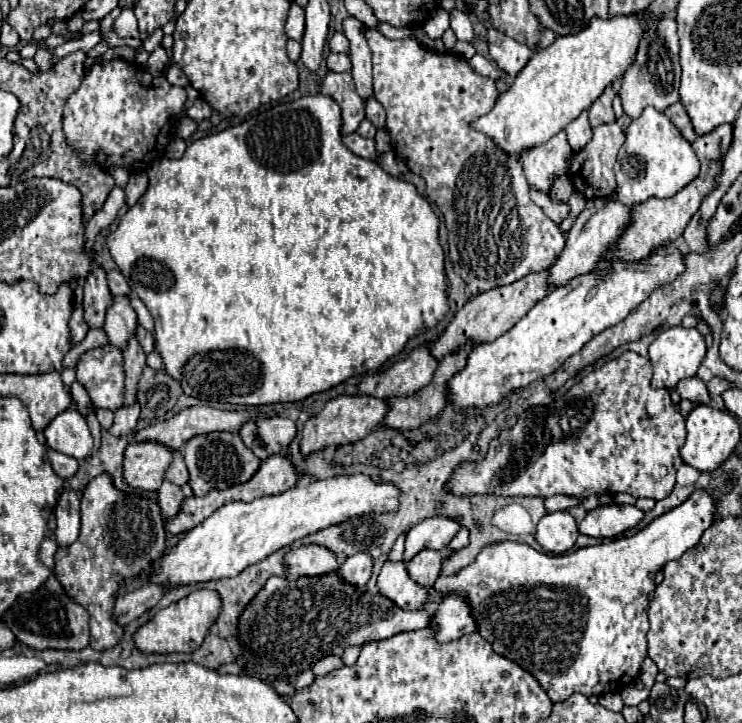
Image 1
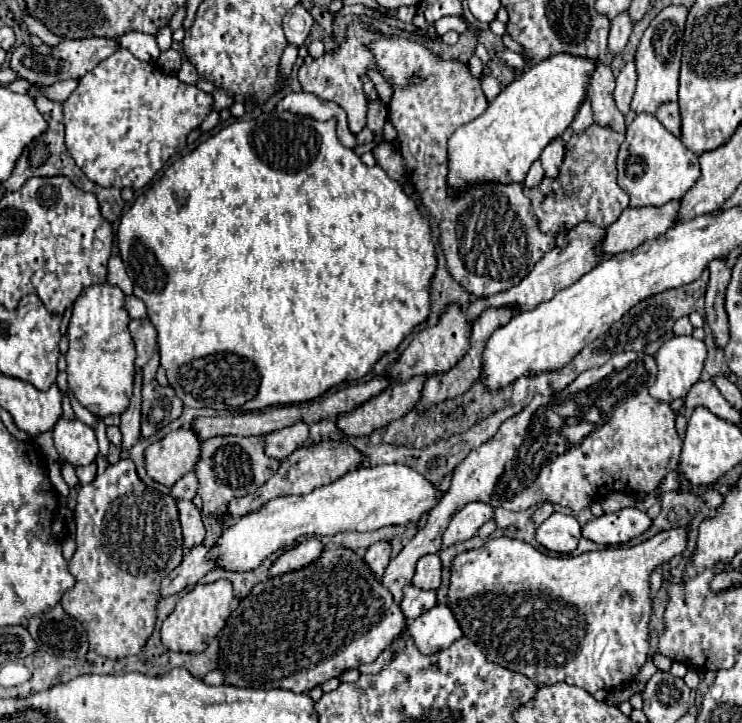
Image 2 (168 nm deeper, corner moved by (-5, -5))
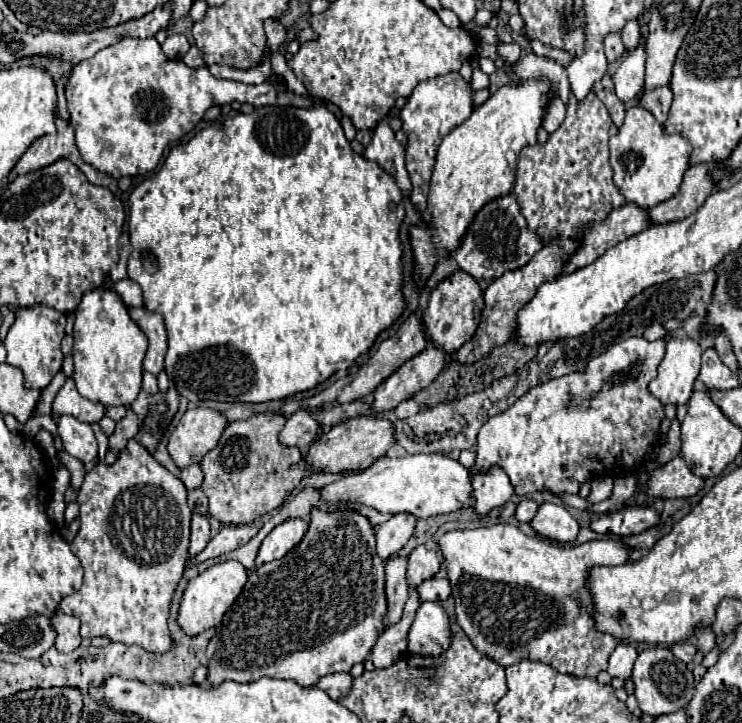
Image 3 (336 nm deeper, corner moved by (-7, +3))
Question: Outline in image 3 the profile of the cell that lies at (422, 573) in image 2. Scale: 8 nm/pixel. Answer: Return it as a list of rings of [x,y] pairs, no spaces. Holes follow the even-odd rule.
[[[420,545],[416,547],[410,557],[408,557],[408,573],[406,573],[406,579],[408,579],[408,585],[410,589],[414,589],[418,583],[422,583],[424,579],[430,579],[438,573],[440,569],[440,557],[436,551]]]

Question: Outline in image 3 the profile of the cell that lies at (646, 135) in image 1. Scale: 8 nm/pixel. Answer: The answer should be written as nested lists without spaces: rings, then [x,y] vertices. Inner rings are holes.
[[[632,107],[626,111],[624,125],[620,127],[610,147],[610,165],[614,169],[614,183],[626,197],[626,201],[638,207],[654,207],[678,193],[682,177],[690,167],[692,145],[682,135],[666,133],[664,127],[644,107]]]

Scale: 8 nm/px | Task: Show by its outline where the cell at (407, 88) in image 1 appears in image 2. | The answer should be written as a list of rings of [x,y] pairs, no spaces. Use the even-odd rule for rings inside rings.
[[[378,39],[372,43],[372,53],[386,79],[408,79],[412,75],[424,79],[418,85],[394,89],[394,97],[388,105],[388,119],[398,131],[398,145],[406,161],[408,177],[414,183],[422,205],[438,223],[440,247],[452,279],[476,297],[490,297],[518,285],[544,253],[556,247],[554,235],[544,235],[536,227],[536,217],[530,213],[522,183],[482,183],[458,197],[446,193],[446,143],[458,127],[476,119],[476,115],[482,115],[488,107],[480,81],[470,75],[468,65],[444,61],[416,39]]]

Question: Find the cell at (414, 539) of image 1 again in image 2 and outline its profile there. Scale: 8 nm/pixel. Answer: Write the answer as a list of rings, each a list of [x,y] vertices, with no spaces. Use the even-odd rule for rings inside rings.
[[[472,501],[468,505],[464,505],[462,511],[458,511],[444,537],[442,537],[442,547],[450,547],[452,543],[458,543],[458,541],[466,541],[470,537],[476,535],[476,531],[494,517],[494,509],[488,505],[488,503],[482,503],[482,501]]]

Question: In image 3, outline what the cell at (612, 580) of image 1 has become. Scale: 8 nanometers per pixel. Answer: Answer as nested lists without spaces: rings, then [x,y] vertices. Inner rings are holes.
[[[496,523],[474,531],[450,531],[438,541],[446,559],[448,579],[456,595],[456,623],[468,639],[498,665],[508,667],[524,659],[540,661],[560,673],[574,677],[596,677],[608,667],[608,657],[620,639],[594,627],[594,601],[588,587],[590,567],[624,565],[630,561],[632,547],[622,541],[588,541],[578,547],[562,547],[538,537],[524,535],[518,527]]]

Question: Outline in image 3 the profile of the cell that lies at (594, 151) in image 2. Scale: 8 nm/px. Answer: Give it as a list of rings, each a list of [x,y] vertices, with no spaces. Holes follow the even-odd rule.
[[[592,91],[582,103],[576,103],[570,95],[562,127],[550,135],[544,145],[538,143],[522,149],[512,193],[522,207],[528,227],[536,231],[544,243],[556,235],[574,239],[582,233],[584,225],[602,221],[610,211],[626,205],[624,195],[614,185],[608,161],[608,141],[616,133],[618,127],[614,127],[604,103]]]

